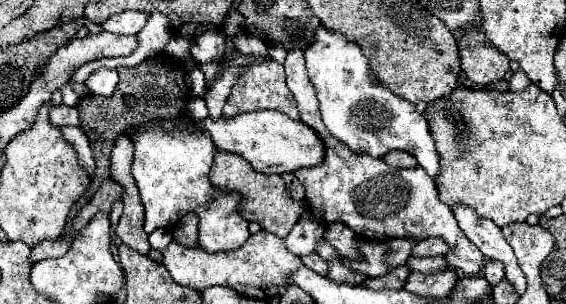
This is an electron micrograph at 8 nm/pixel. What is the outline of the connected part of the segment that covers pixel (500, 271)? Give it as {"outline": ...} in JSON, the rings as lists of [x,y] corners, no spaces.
{"outline":[[[486,261],[484,265],[484,277],[490,285],[496,285],[504,279],[504,267],[500,267],[500,263],[496,261]]]}

